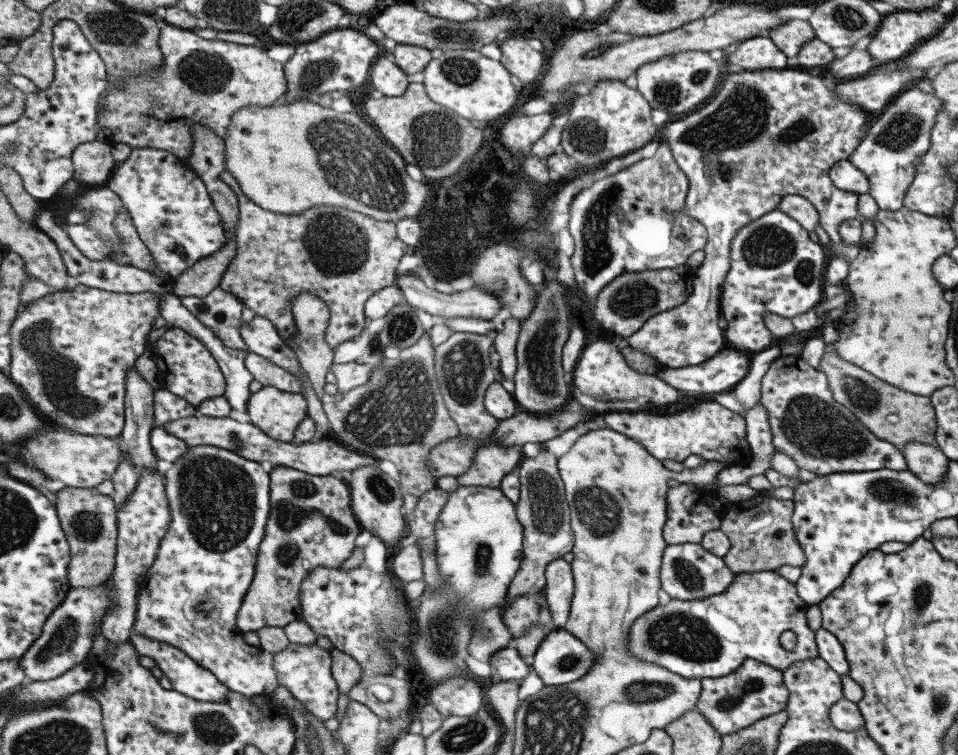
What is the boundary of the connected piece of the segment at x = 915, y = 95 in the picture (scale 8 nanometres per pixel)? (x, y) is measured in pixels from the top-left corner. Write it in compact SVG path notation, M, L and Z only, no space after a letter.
M918 87L901 91L894 96L867 128L848 161L868 180L868 194L879 210L894 211L902 207L902 198L914 178L919 159L930 148L930 130L942 100Z

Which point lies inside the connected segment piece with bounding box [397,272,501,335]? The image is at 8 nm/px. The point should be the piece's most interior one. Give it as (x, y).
(471, 310)

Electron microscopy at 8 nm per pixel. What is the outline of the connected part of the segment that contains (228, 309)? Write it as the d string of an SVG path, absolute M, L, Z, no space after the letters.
M217 287L205 296L184 296L180 297L180 301L203 326L212 330L213 336L218 338L223 346L248 354L249 350L240 334L243 304L236 296Z

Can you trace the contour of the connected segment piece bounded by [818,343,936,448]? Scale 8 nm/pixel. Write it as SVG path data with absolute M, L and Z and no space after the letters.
M834 343L826 344L818 369L828 378L832 397L847 408L875 438L898 448L911 441L936 446L936 418L929 397L899 390L862 368L841 360L834 351Z

